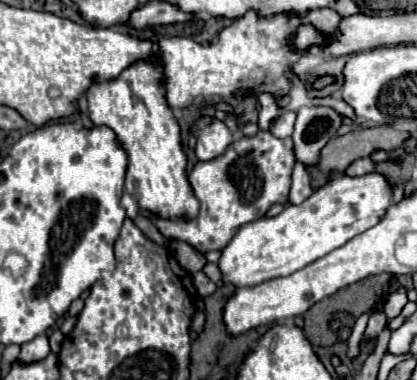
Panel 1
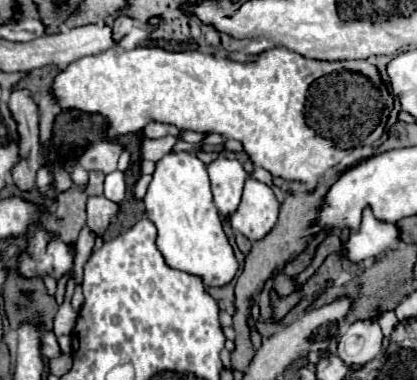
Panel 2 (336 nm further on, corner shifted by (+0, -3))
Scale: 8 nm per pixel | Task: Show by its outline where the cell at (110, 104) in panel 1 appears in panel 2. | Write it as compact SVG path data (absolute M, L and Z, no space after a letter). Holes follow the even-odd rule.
M170 151L156 161L152 181L142 201L146 205L146 217L158 229L156 245L170 267L198 275L204 279L204 285L214 287L226 285L236 275L238 263L232 245L222 231L218 209L212 201L206 165L196 155L188 151Z

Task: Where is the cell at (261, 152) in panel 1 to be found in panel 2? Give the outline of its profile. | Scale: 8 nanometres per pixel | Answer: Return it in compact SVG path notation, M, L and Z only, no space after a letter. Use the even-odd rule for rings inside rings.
M246 177L244 193L238 209L230 213L230 227L248 239L262 239L278 219L278 199L262 181Z

